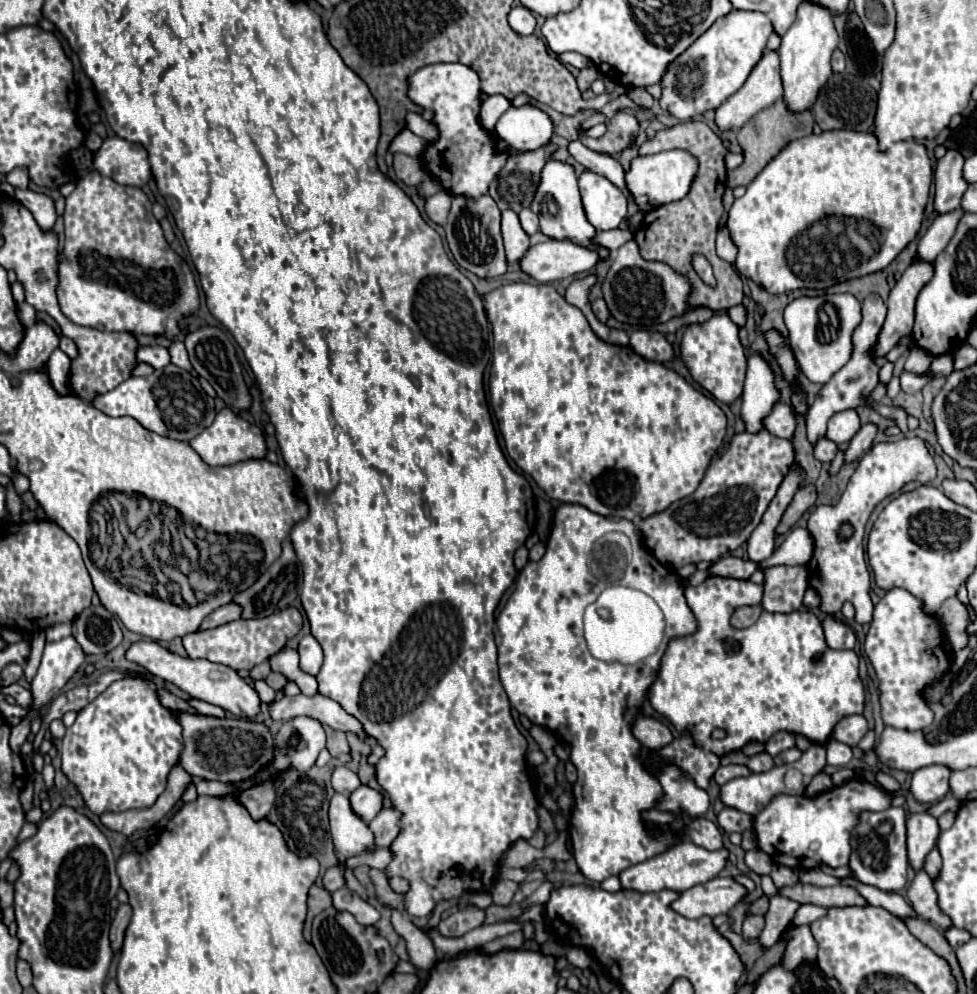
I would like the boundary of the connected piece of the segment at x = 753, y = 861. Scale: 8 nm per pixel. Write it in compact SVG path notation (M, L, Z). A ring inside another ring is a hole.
M754 848L750 852L746 852L746 866L756 872L758 876L764 876L764 874L770 874L772 870L772 860L770 856L766 856L766 852Z

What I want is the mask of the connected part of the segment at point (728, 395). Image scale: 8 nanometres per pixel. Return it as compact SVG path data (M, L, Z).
M714 314L702 324L688 324L680 342L680 358L690 370L690 376L708 390L718 402L732 404L742 394L746 374L746 352L738 338L740 328L728 318L728 314Z

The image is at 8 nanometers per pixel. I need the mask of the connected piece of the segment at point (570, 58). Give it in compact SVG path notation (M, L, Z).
M565 52L559 55L558 58L562 63L569 64L579 70L587 68L591 64L588 58L576 52Z

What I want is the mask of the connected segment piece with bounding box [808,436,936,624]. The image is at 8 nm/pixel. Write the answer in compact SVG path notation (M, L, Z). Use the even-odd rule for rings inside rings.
M906 436L896 442L874 444L858 462L840 502L836 506L818 506L808 520L808 530L814 536L814 556L808 564L810 586L822 598L820 610L826 614L836 614L844 602L852 602L856 608L856 622L868 624L872 620L872 600L870 600L870 574L864 562L862 536L864 526L878 502L888 498L892 492L900 492L908 482L928 484L936 478L934 460L918 436ZM850 524L854 534L844 540L840 536L840 526Z

